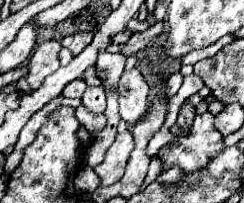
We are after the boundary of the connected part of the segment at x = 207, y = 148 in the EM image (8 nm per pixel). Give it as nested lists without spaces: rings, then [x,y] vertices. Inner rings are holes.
[[[203,113],[195,115],[189,135],[175,137],[171,145],[159,151],[159,159],[167,167],[181,167],[185,175],[195,175],[195,181],[207,169],[211,157],[225,149],[223,135],[213,125],[215,115]]]

